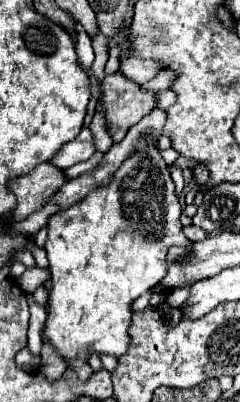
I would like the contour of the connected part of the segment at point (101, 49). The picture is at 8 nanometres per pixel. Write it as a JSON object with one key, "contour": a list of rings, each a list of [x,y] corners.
{"contour":[[[98,32],[98,36],[94,36],[92,40],[92,46],[94,46],[94,52],[96,52],[96,60],[94,60],[94,66],[92,66],[92,72],[98,80],[104,78],[104,66],[108,62],[108,40],[106,36],[102,36]]]}

